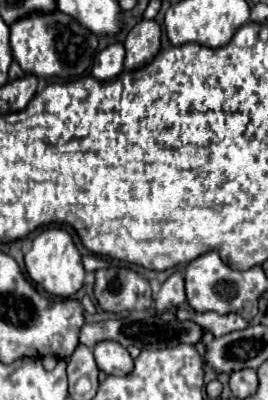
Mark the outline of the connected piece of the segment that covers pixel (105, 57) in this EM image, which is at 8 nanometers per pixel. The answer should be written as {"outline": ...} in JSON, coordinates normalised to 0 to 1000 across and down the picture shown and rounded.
{"outline":[[[425,108],[373,128],[343,163],[343,188],[366,203],[418,203],[463,178],[463,118],[455,108]]]}

